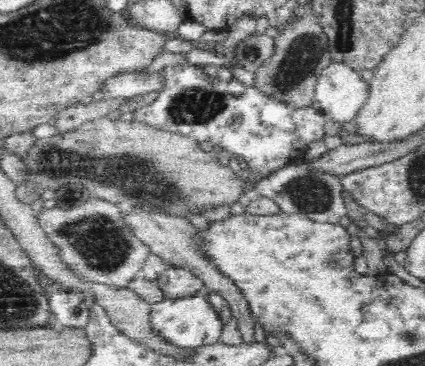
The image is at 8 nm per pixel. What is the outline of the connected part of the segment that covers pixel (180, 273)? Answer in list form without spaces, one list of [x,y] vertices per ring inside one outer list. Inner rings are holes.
[[[170,266],[157,280],[167,299],[184,299],[194,296],[203,287],[203,282],[194,273],[183,267]]]

